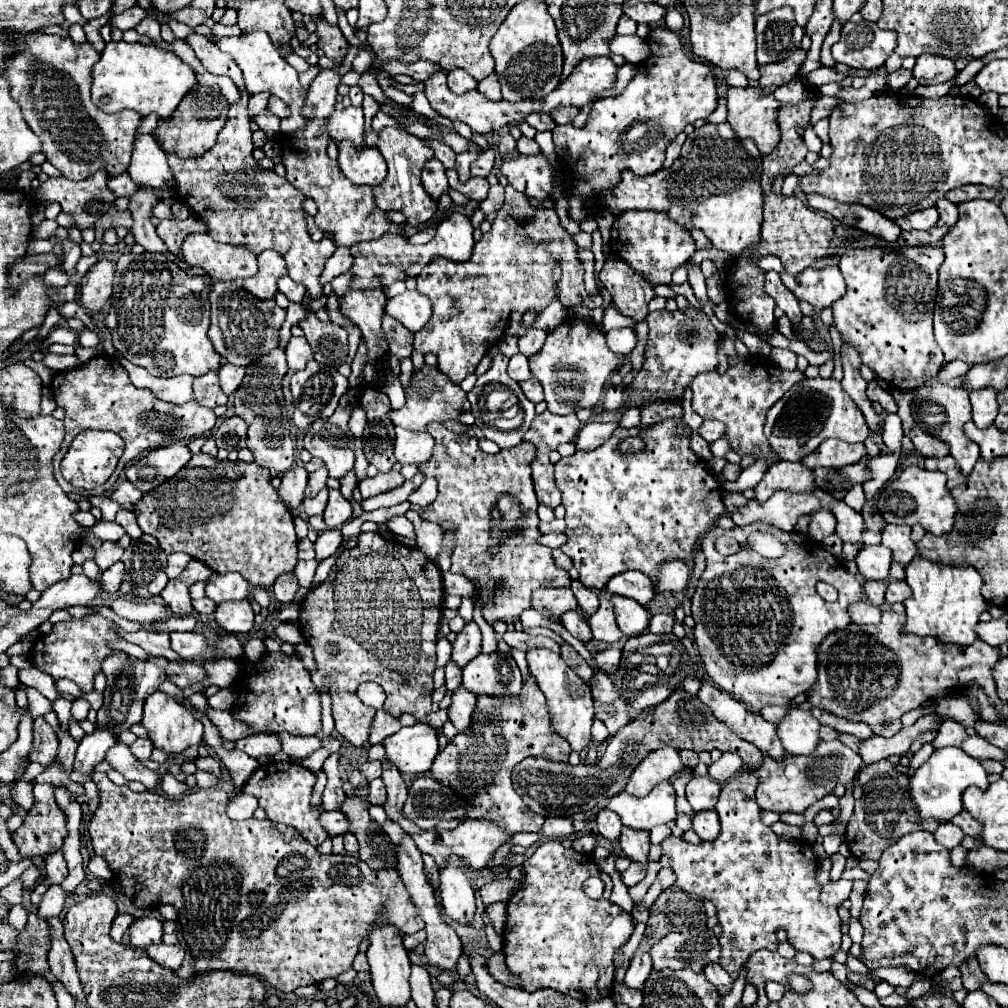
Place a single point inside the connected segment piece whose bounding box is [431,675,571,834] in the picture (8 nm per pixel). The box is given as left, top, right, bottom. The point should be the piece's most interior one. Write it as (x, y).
(477, 763)

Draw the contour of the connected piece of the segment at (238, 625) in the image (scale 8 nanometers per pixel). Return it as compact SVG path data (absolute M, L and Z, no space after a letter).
M247 600L225 602L225 604L219 604L215 610L217 624L231 634L249 632L253 628L253 618L255 618L255 612Z

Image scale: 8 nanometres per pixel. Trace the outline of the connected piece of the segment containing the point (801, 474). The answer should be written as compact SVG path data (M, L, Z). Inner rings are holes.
M781 460L779 464L771 466L763 480L755 486L755 498L767 500L777 490L793 490L793 492L813 492L813 472L805 468L801 462L787 462Z

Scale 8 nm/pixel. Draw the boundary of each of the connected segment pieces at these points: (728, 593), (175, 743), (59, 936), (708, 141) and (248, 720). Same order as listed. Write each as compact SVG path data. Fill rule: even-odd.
M755 522L755 524L747 524L743 528L733 528L733 530L723 530L723 528L713 526L709 532L705 532L705 538L701 540L701 550L707 556L707 568L703 576L699 578L697 590L691 598L691 610L693 610L691 616L695 620L693 640L697 644L699 656L705 664L709 678L721 690L729 692L731 696L741 700L745 706L749 706L749 710L753 712L759 712L763 706L769 706L769 704L785 706L797 694L807 692L817 682L819 644L833 630L845 628L851 622L847 614L847 606L863 600L861 582L851 572L847 572L847 568L833 554L829 554L821 544L809 540L809 536L805 534L781 532L779 528L773 528L771 534L777 534L787 546L785 556L777 560L761 558L751 548L741 548L737 554L721 556L713 546L713 540L721 534L743 540L753 530L765 530L765 528L769 528L769 524ZM817 582L827 582L835 586L839 592L839 600L825 602L815 590Z
M159 690L155 694L151 694L149 698L145 698L145 710L143 710L141 726L145 726L145 730L149 732L153 746L167 752L169 756L179 756L187 748L203 744L203 724L195 720L195 716L189 708L177 704L171 696L167 696Z
M47 918L47 924L49 924L49 940L51 940L51 948L47 954L49 968L65 984L69 994L85 1004L85 994L81 994L81 982L77 978L73 954L63 938L63 924L59 918Z
M727 122L705 124L687 136L681 156L669 170L651 176L635 176L631 170L623 170L621 182L603 192L603 206L613 214L627 210L665 212L687 230L703 230L717 250L739 256L761 240L761 174L761 154L753 140L739 138Z
M265 652L263 658L255 664L245 666L259 666L255 674L247 676L247 694L245 700L233 708L233 716L245 722L255 732L287 732L293 736L317 736L321 732L321 700L319 692L311 682L309 672L305 670L301 658L297 654L283 654L283 652Z

